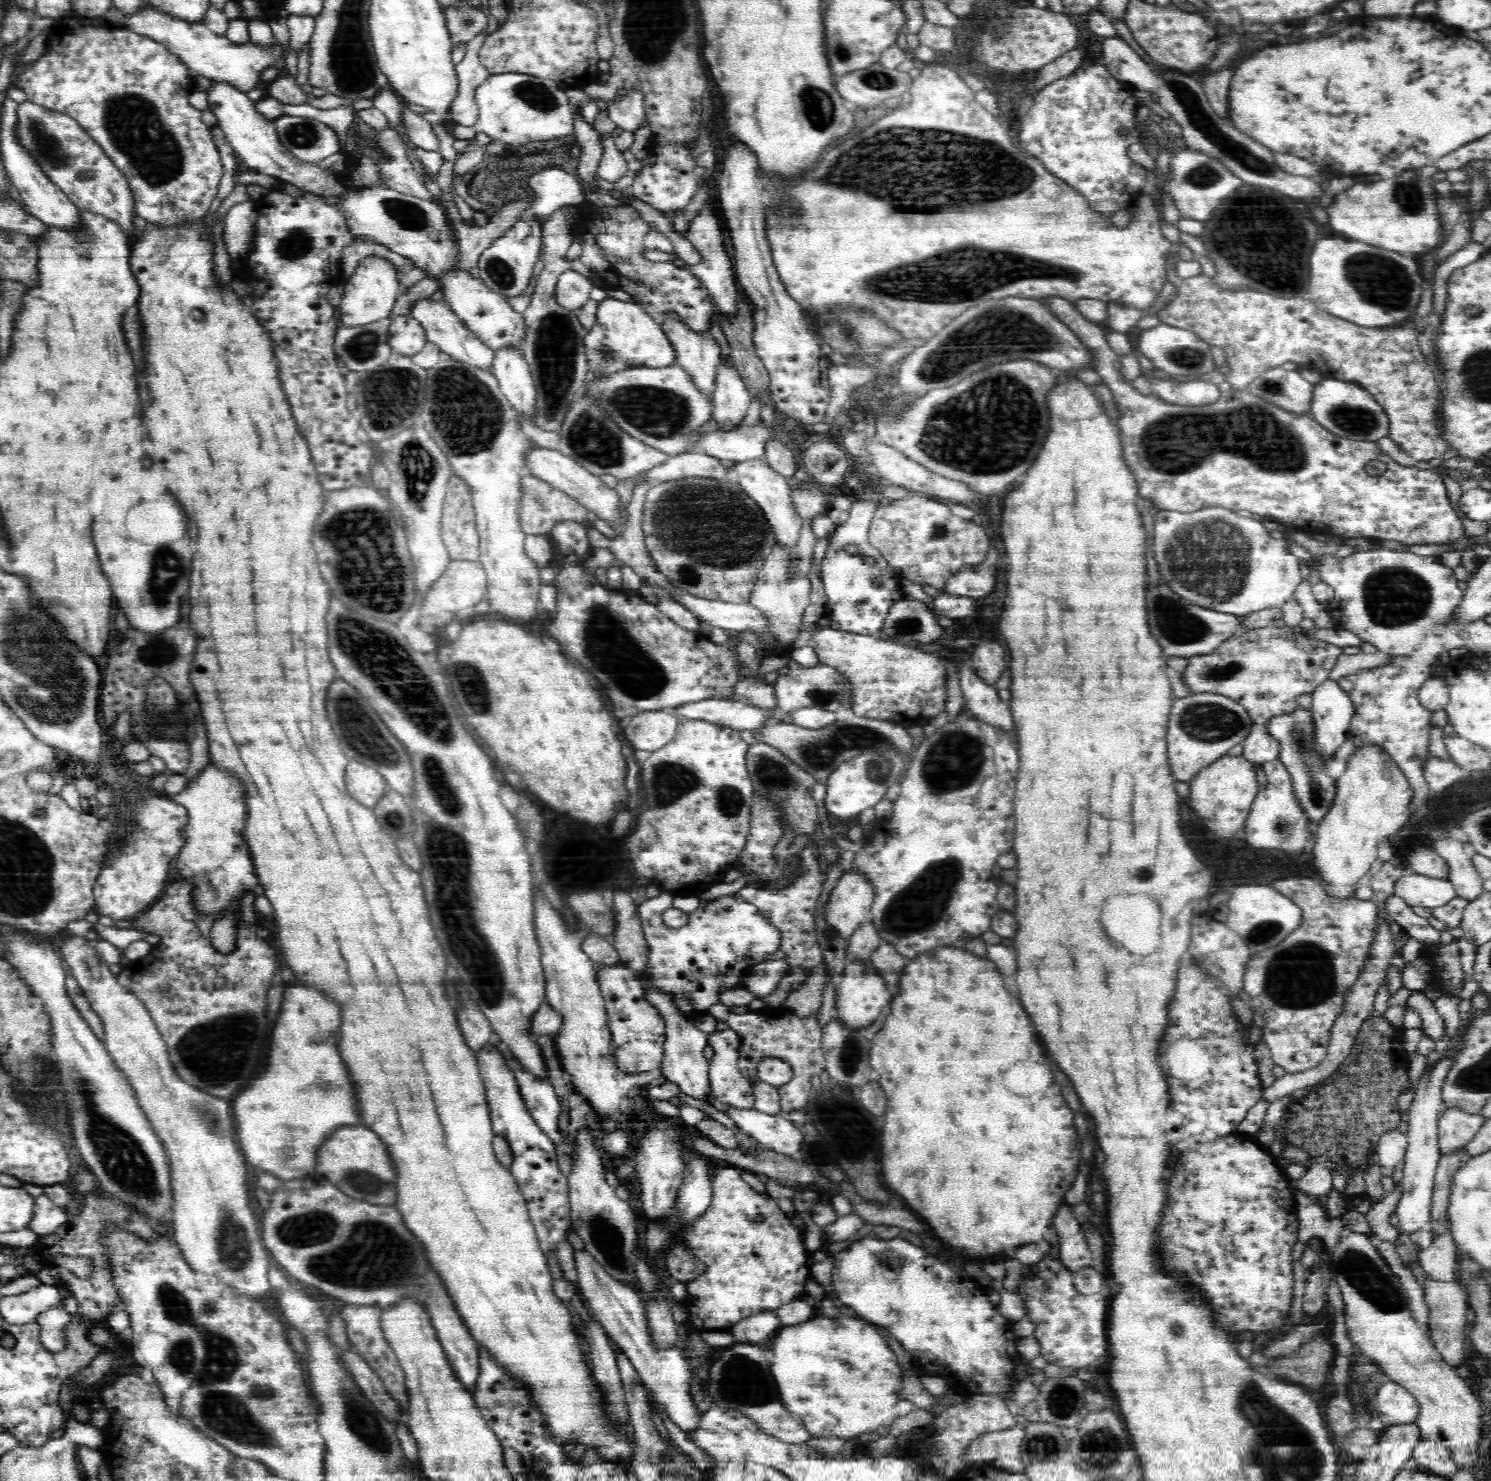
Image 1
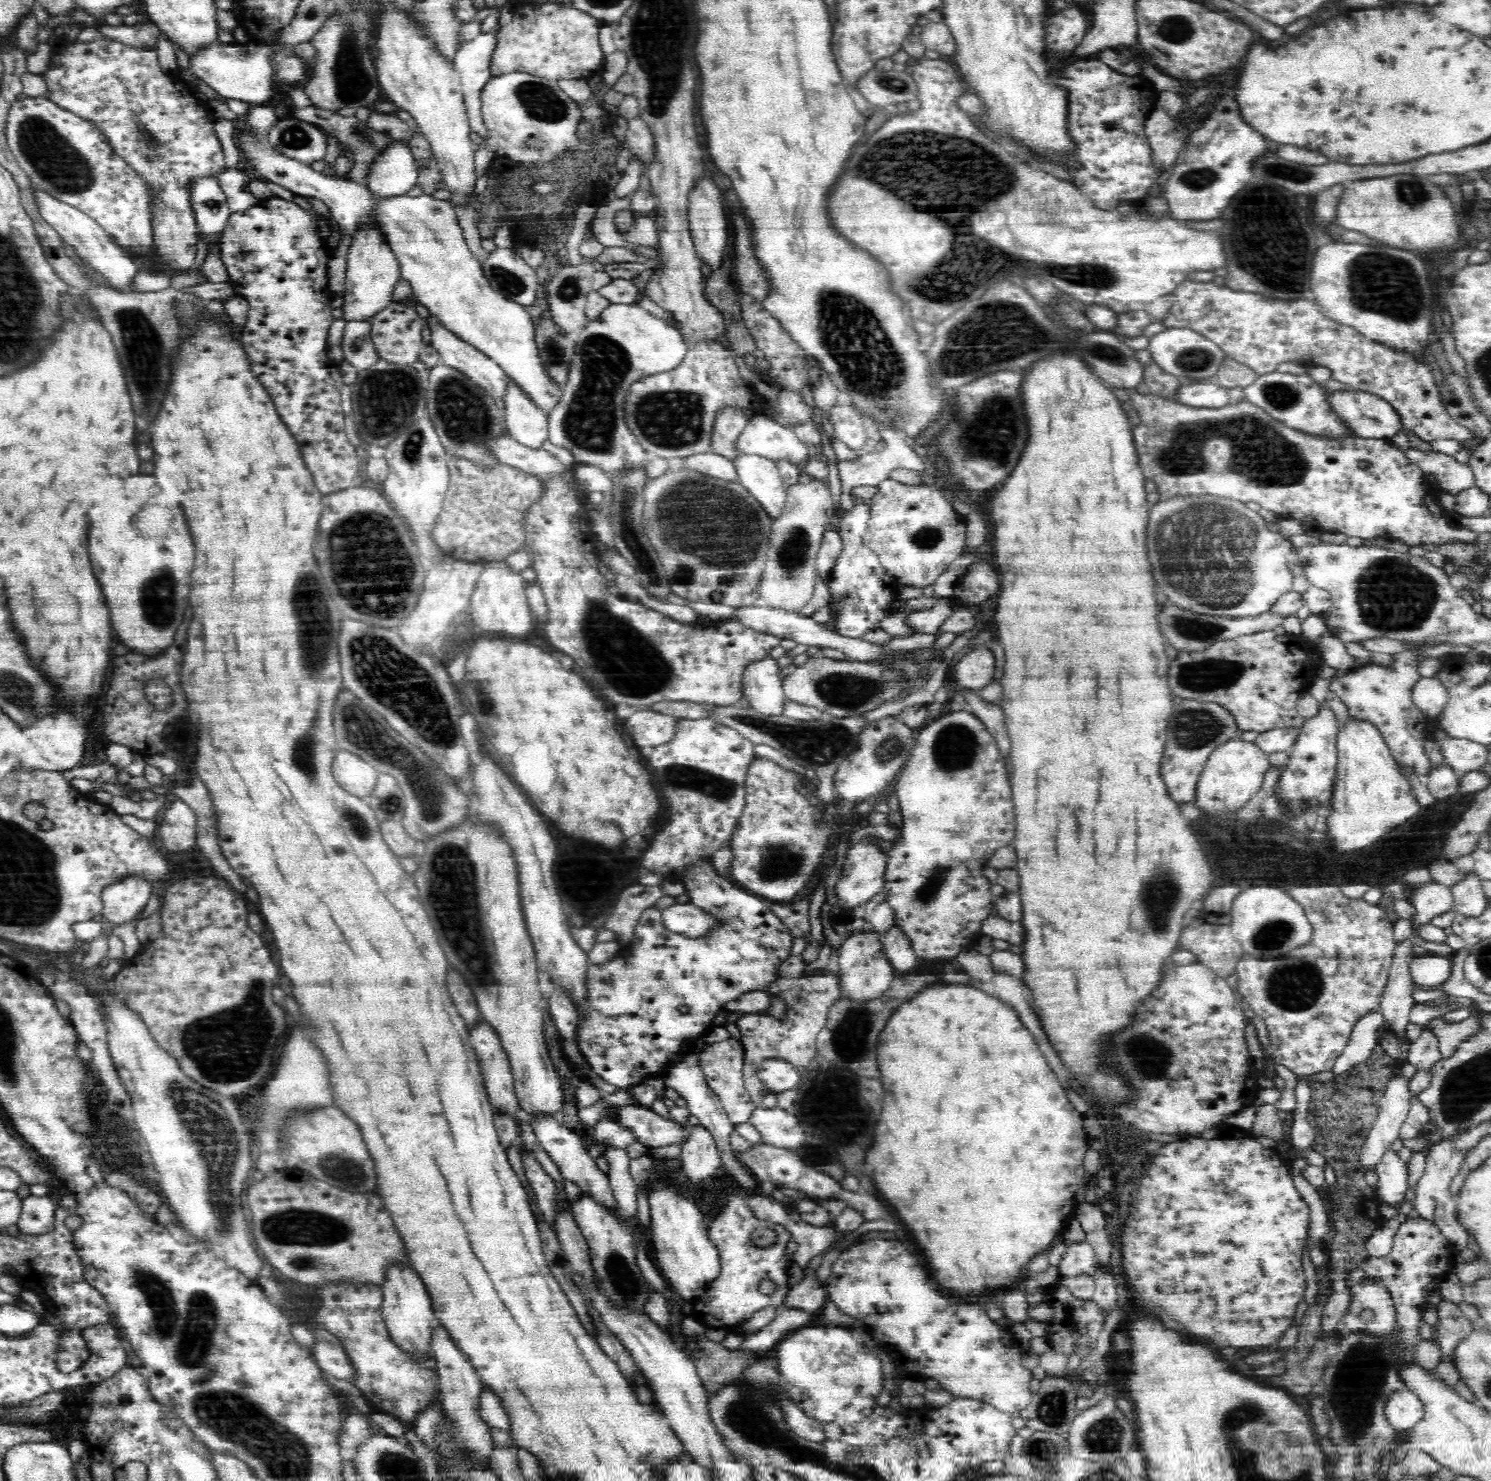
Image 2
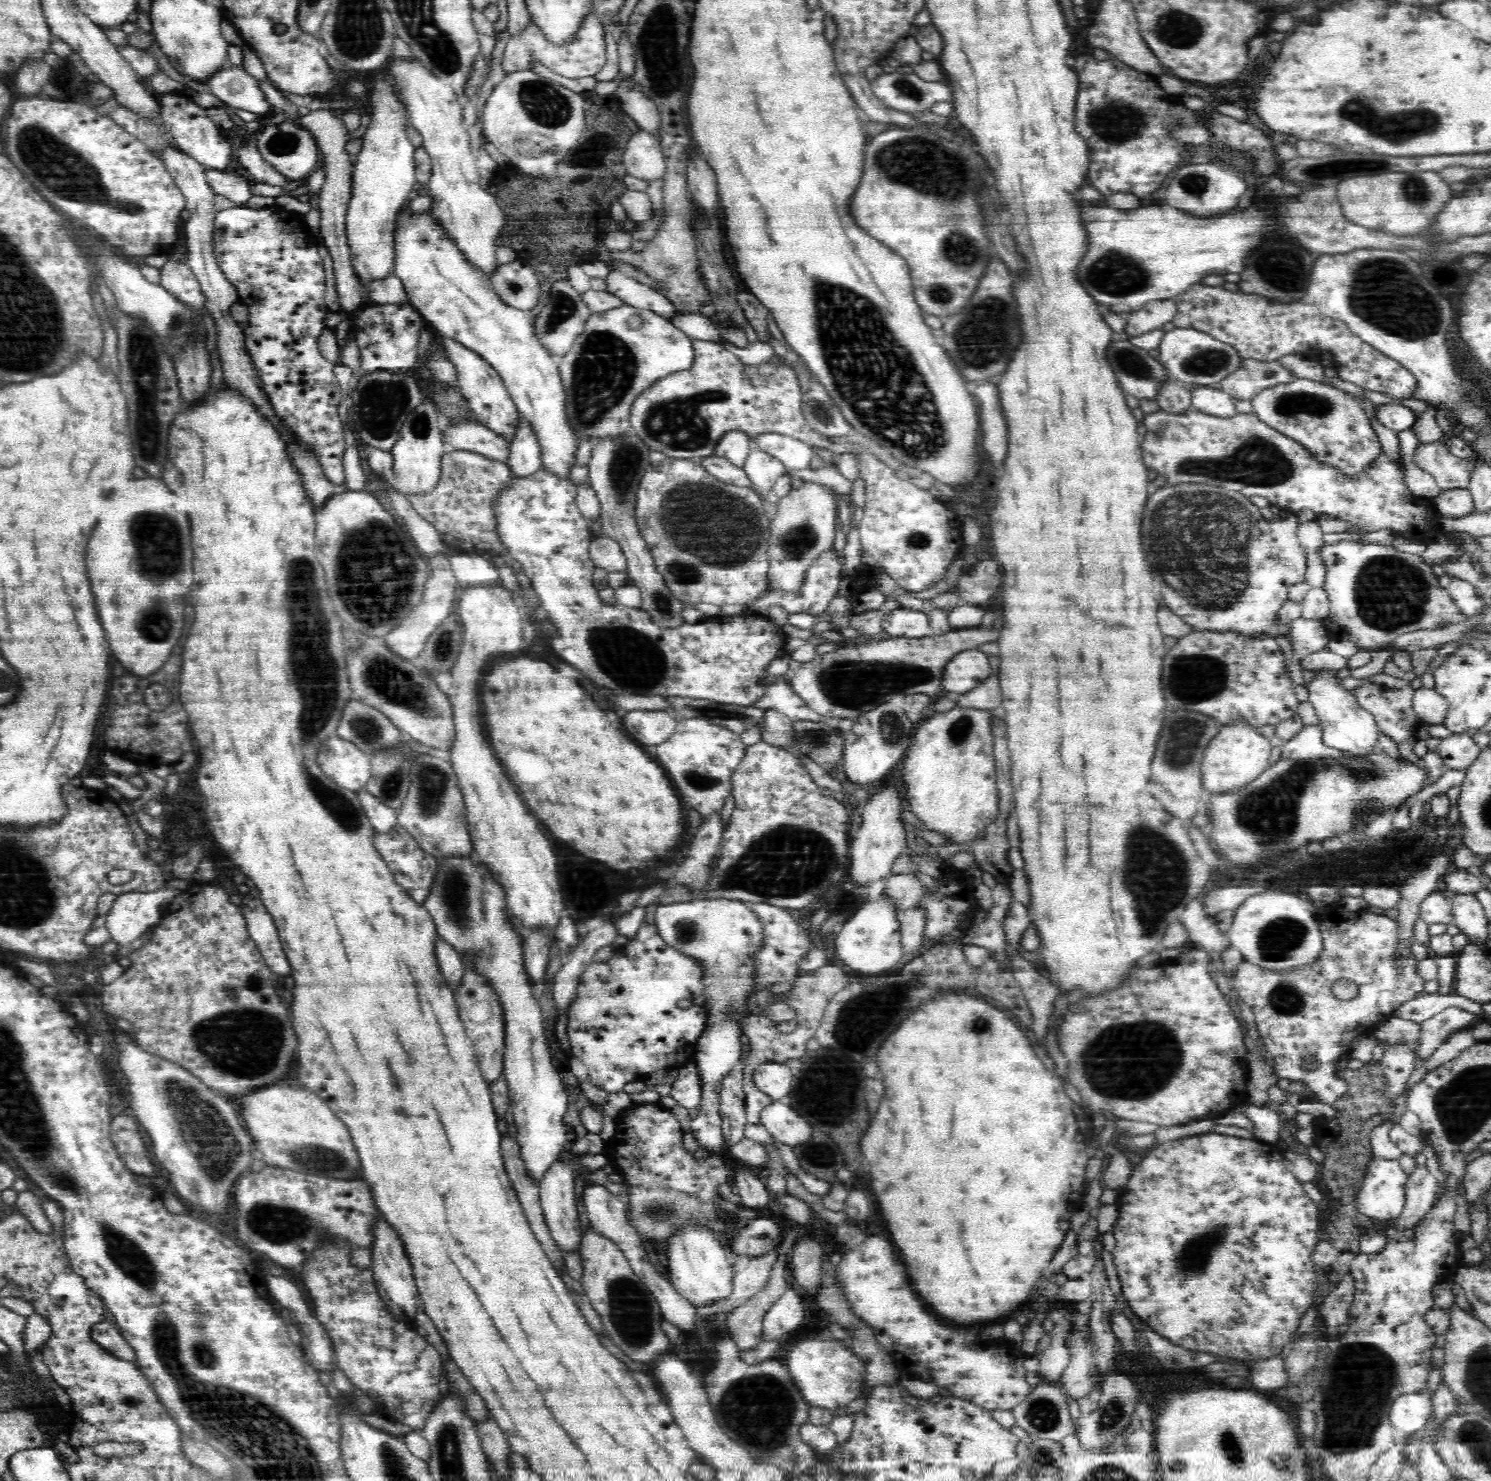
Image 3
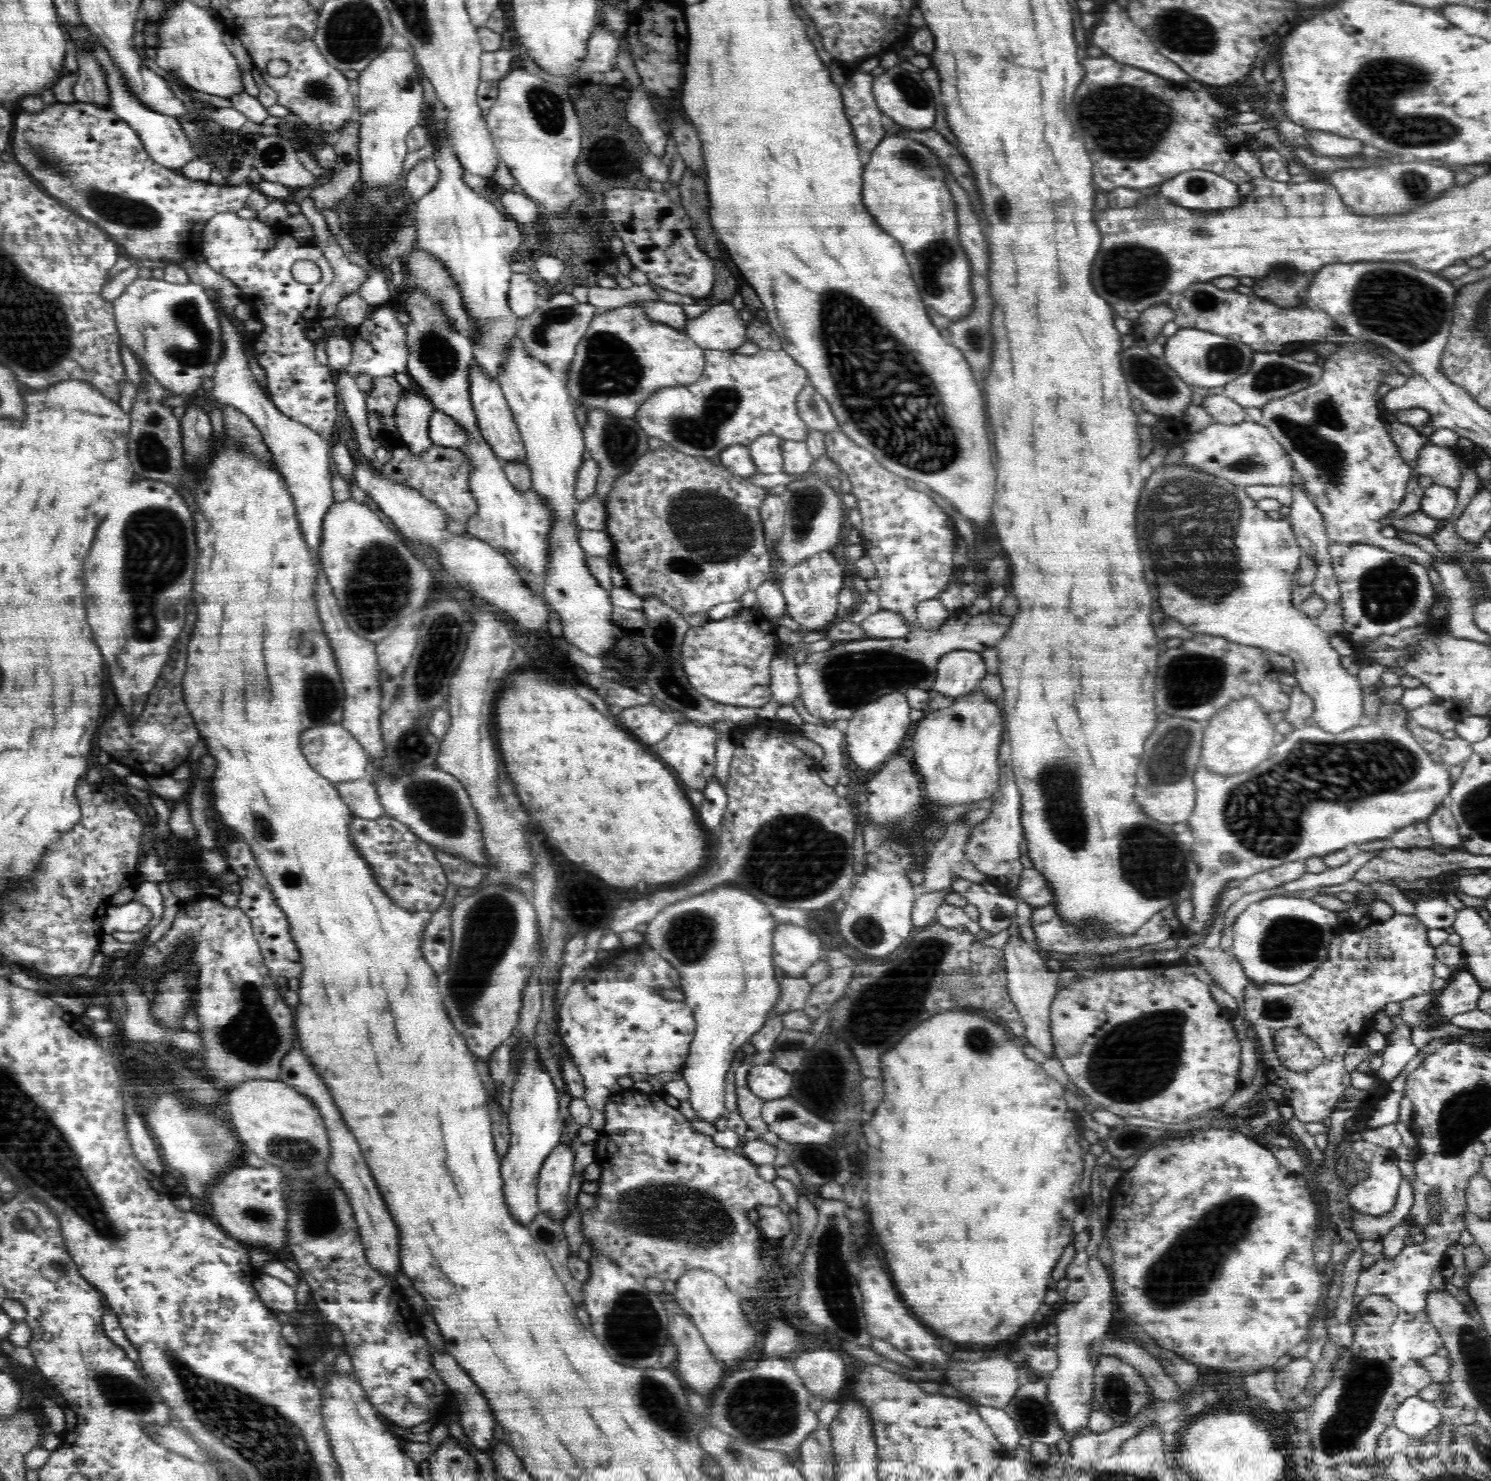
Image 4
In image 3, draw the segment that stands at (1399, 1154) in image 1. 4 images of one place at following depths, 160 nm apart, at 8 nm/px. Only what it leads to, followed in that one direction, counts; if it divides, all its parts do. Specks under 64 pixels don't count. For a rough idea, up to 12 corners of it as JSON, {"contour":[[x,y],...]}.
{"contour":[[1372,1158],[1357,1209],[1395,1222],[1405,1208],[1399,1160]]}

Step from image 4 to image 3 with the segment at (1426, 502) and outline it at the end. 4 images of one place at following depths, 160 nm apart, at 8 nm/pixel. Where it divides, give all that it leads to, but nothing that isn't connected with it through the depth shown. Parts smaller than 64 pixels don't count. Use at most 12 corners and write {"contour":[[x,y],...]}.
{"contour":[[1467,488],[1432,497],[1436,515],[1462,518],[1474,512]]}

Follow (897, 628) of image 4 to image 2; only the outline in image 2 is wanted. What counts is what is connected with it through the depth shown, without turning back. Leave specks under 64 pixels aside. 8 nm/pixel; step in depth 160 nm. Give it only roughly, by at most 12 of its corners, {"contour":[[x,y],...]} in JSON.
{"contour":[[938,598],[924,610],[914,610],[906,623],[916,633],[936,634],[954,608]]}

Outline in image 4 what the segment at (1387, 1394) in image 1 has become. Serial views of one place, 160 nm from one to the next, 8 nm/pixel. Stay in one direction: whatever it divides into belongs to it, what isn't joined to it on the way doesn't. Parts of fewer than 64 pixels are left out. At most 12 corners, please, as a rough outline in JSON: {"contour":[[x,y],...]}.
{"contour":[[1409,1396],[1393,1413],[1416,1441],[1442,1420],[1439,1403]]}

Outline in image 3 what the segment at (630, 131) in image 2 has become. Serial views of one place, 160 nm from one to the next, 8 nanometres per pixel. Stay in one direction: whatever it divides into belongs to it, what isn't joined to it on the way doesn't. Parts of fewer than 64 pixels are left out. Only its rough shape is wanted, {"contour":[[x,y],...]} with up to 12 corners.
{"contour":[[639,128],[627,140],[627,174],[649,183],[667,167],[661,141]]}

